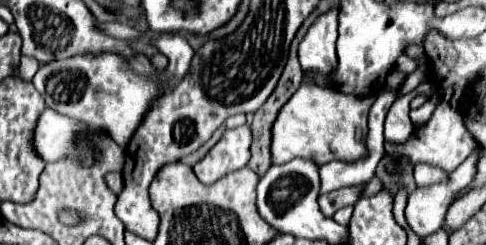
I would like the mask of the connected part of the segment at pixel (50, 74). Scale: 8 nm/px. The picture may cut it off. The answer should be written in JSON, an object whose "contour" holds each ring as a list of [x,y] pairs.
{"contour":[[[177,31],[155,37],[153,45],[169,59],[169,67],[161,75],[157,75],[155,69],[149,65],[147,55],[139,51],[125,59],[121,53],[111,51],[99,55],[79,53],[67,59],[55,59],[41,65],[33,77],[33,85],[47,101],[47,107],[67,117],[81,119],[93,129],[105,129],[117,145],[125,147],[131,139],[131,133],[139,127],[143,113],[147,113],[151,97],[155,97],[155,93],[159,93],[161,89],[169,89],[173,83],[177,83],[187,73],[191,57],[195,53],[187,37]]]}

